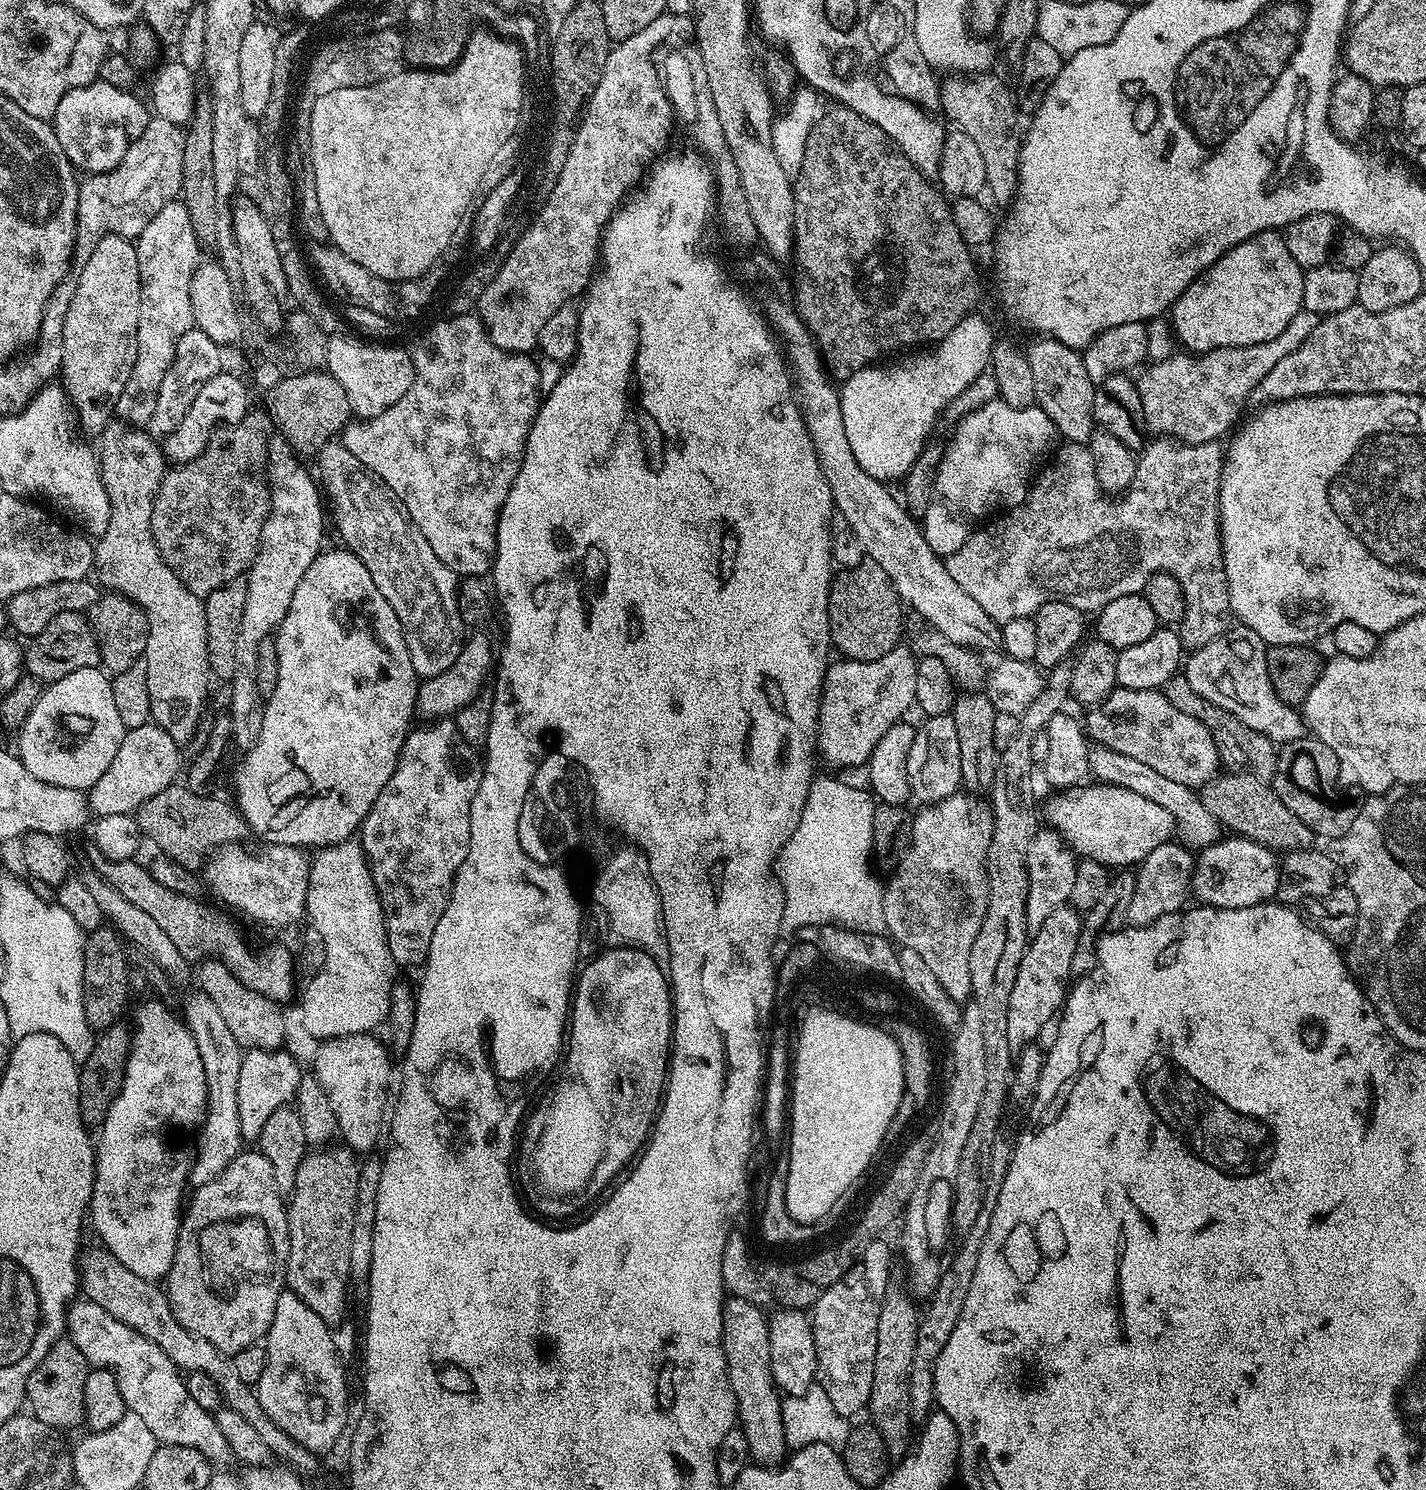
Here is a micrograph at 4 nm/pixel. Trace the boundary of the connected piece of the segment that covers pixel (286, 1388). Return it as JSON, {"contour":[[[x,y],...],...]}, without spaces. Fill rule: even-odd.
{"contour":[[[281,1292],[274,1310],[273,1322],[266,1335],[266,1370],[262,1378],[254,1385],[254,1391],[262,1410],[294,1442],[306,1446],[306,1450],[317,1454],[328,1452],[340,1440],[340,1435],[349,1427],[348,1424],[348,1380],[344,1377],[344,1364],[336,1353],[336,1340],[332,1337],[333,1329],[306,1302],[302,1302],[295,1292]]]}

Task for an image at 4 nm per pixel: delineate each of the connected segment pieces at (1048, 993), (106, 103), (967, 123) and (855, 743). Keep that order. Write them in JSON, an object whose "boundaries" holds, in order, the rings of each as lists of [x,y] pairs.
{"boundaries":[[[[1051,928],[1037,931],[1031,937],[1028,947],[1024,950],[1018,978],[1014,978],[1014,990],[1010,990],[1006,1036],[1013,1054],[1018,1054],[1027,1045],[1031,1045],[1054,1012],[1063,1009],[1066,993],[1070,988],[1072,948],[1069,941],[1068,944],[1064,941],[1062,929]]],[[[95,82],[96,84],[84,84],[81,88],[69,87],[67,94],[58,102],[58,110],[54,117],[54,140],[64,151],[64,156],[76,168],[81,168],[81,173],[109,172],[126,158],[126,150],[140,136],[144,134],[150,119],[148,108],[136,96],[131,96],[121,85]]],[[[982,74],[972,79],[958,78],[956,82],[941,87],[940,106],[943,117],[959,131],[972,138],[986,165],[985,184],[991,200],[1002,208],[1014,201],[1019,184],[1020,146],[1019,131],[1016,132],[1016,112],[1012,92],[993,74]]],[[[840,658],[829,663],[828,673],[824,675],[824,685],[820,691],[820,713],[816,727],[816,747],[819,759],[833,764],[836,770],[859,768],[867,765],[871,752],[881,741],[886,730],[903,721],[907,708],[912,708],[914,701],[904,692],[888,692],[888,664],[883,658],[877,660],[849,660]]]]}

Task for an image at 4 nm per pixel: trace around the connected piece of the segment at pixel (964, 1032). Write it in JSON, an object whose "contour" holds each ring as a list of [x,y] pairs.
{"contour":[[[967,1003],[961,1009],[960,1024],[953,1031],[950,1044],[950,1062],[952,1074],[940,1102],[940,1110],[936,1114],[937,1130],[933,1144],[927,1153],[926,1160],[919,1171],[915,1192],[905,1208],[905,1221],[917,1225],[927,1225],[927,1217],[923,1212],[928,1208],[930,1190],[940,1181],[951,1182],[956,1179],[958,1162],[961,1160],[963,1147],[966,1146],[967,1135],[974,1126],[975,1115],[978,1114],[979,1101],[983,1087],[986,1086],[986,1058],[983,1057],[982,1018],[977,1004]]]}

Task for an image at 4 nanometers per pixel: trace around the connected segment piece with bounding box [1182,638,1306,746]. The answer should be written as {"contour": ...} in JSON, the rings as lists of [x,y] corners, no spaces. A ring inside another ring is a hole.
{"contour":[[[1214,639],[1206,646],[1195,649],[1189,655],[1192,656],[1189,660],[1187,657],[1182,668],[1182,676],[1183,679],[1188,681],[1188,684],[1194,690],[1194,694],[1198,694],[1206,703],[1213,704],[1215,708],[1221,708],[1223,712],[1229,712],[1235,720],[1242,722],[1245,728],[1262,734],[1277,746],[1291,745],[1293,743],[1291,740],[1300,740],[1303,736],[1306,736],[1306,725],[1301,713],[1295,707],[1284,704],[1275,694],[1267,673],[1265,649],[1251,639],[1248,639],[1249,641],[1224,639]]]}

